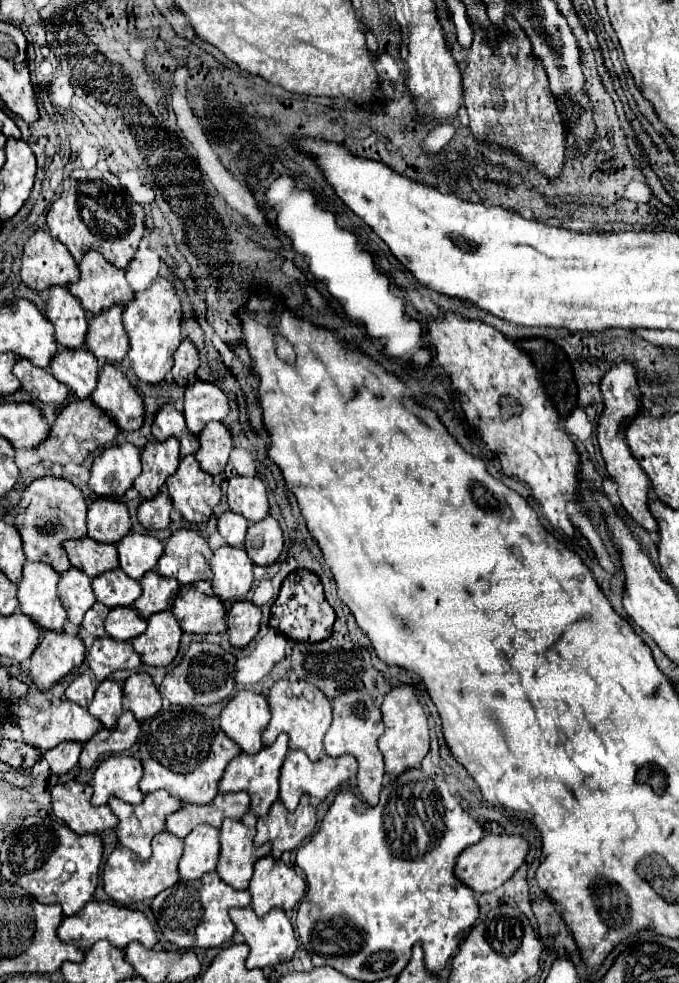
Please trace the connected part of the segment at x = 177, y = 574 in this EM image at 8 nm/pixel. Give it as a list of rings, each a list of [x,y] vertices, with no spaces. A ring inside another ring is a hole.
[[[181,528],[167,540],[163,556],[157,562],[157,572],[175,578],[181,586],[197,580],[211,580],[211,556],[213,552],[199,532]]]

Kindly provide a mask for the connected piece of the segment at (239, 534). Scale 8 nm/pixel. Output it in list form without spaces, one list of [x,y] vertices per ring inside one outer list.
[[[227,510],[217,518],[217,528],[229,546],[243,546],[249,522],[241,514]]]

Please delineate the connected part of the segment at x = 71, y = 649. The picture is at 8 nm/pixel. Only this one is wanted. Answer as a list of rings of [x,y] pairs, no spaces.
[[[43,632],[39,646],[31,656],[29,674],[41,690],[47,690],[73,668],[81,666],[83,658],[85,644],[79,636],[67,632]]]

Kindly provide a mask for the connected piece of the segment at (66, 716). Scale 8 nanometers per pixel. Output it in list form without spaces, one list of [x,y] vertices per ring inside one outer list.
[[[65,698],[65,700],[61,700],[61,704],[51,704],[47,710],[37,712],[35,716],[19,718],[17,726],[21,728],[27,744],[31,744],[39,750],[49,750],[49,748],[55,748],[57,744],[67,742],[67,740],[87,742],[101,728],[101,722],[95,716],[91,716],[85,708],[81,708],[79,704],[73,704],[71,700]]]

